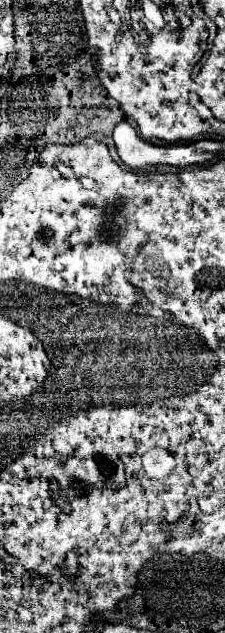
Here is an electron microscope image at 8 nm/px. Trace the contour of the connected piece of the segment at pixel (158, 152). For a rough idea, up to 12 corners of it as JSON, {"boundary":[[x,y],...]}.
{"boundary":[[123,121],[113,131],[121,161],[131,169],[175,165],[175,147],[141,139]]}

